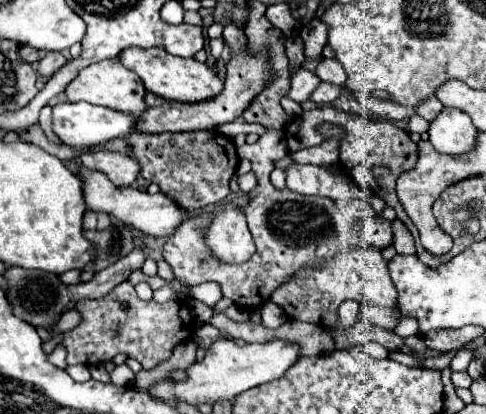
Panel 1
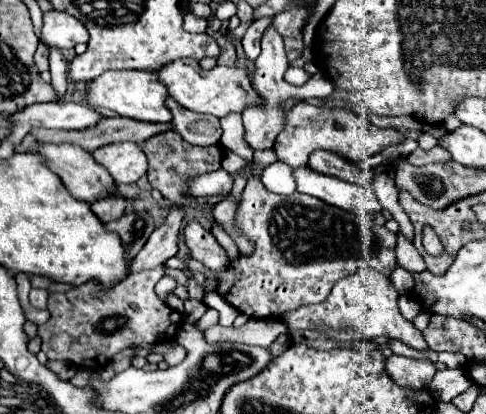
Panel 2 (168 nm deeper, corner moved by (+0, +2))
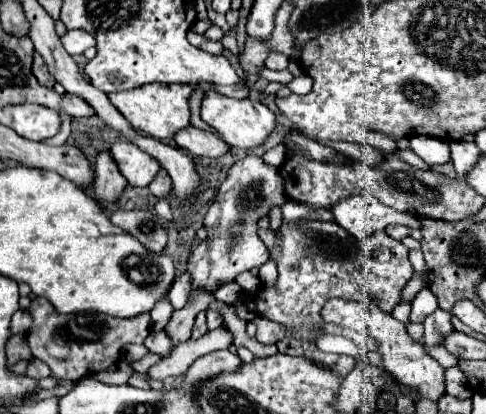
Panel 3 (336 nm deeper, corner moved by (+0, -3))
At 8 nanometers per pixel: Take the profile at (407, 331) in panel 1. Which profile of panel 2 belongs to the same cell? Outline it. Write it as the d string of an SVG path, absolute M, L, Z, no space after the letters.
M401 295L399 297L399 309L401 309L401 315L407 319L407 321L413 321L417 317L417 313L421 311L421 305L409 297L409 295Z

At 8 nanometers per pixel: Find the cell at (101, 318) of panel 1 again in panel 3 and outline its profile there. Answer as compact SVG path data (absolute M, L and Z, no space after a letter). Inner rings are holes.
M33 298L27 312L33 318L33 324L27 332L27 344L33 358L39 358L51 368L51 378L81 380L83 376L97 374L107 370L121 358L121 350L127 344L143 344L149 334L149 314L135 318L111 318L99 312L77 312L77 314L57 314L51 302L45 298ZM53 340L63 340L69 346L67 358L53 358L47 354L47 344Z

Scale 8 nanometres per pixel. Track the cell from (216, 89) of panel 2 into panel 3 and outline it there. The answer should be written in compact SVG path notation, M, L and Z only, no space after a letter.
M213 90L211 94L207 94L207 98L201 104L201 120L207 126L211 126L227 146L235 150L243 150L243 152L261 146L269 138L269 134L275 130L275 114L261 102L255 102L249 98L243 98L243 100L227 98Z

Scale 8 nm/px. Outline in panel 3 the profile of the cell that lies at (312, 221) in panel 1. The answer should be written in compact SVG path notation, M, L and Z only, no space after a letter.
M305 222L303 226L281 226L277 236L271 230L259 230L259 236L277 262L279 280L275 288L259 288L253 292L257 314L291 328L293 336L309 342L319 338L311 330L313 324L319 324L325 334L335 332L331 330L331 324L321 318L321 308L329 298L365 300L369 296L389 314L397 306L401 290L413 276L409 250L385 232L373 234L367 242L355 242L335 222Z

